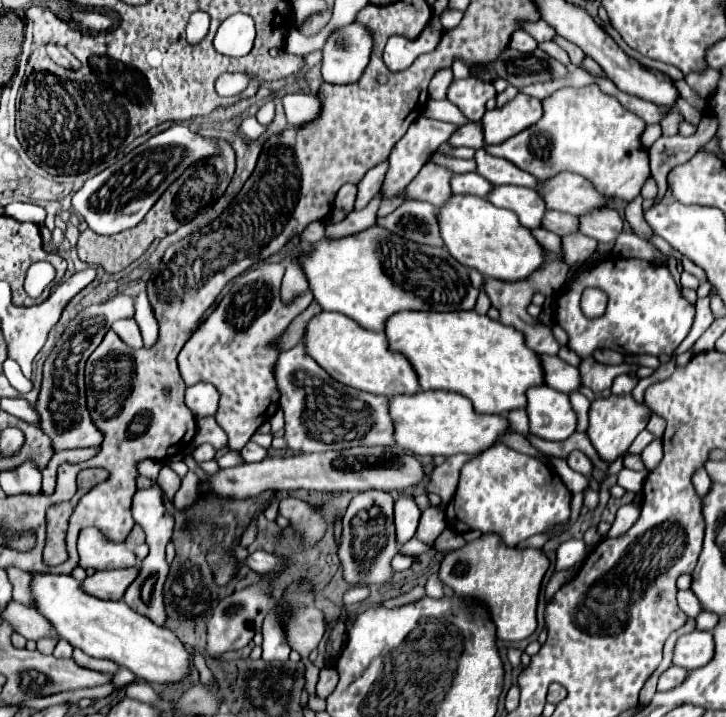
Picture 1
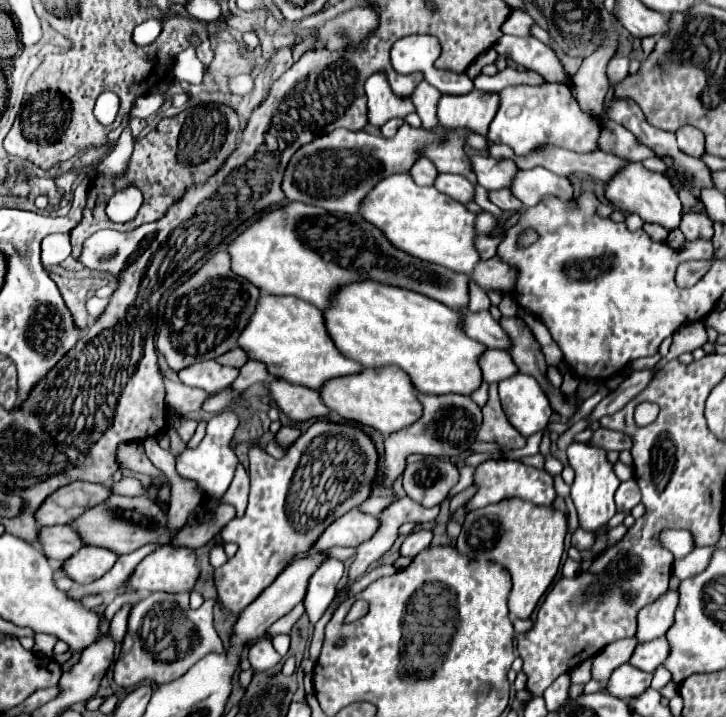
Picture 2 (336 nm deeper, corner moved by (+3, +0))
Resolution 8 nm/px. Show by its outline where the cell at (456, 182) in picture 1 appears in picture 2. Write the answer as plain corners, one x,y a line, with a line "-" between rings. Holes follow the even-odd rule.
420,157
416,165
412,165
410,173
418,185
434,185
438,177
438,169
432,165
432,161
428,161
428,157

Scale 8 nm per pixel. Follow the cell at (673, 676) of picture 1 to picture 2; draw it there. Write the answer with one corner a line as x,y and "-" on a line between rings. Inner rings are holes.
624,663
620,665
620,669
616,669
616,673
612,673
608,681
608,693
620,699
632,699
644,693
650,687
650,681
652,681
652,673
644,673
634,665

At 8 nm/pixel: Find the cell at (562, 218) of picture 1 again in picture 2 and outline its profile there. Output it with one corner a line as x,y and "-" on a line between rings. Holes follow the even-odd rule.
500,189
496,193
490,193
490,201
500,207
502,211
520,211
524,209
522,201
518,197
514,197
512,193
508,193
508,189

